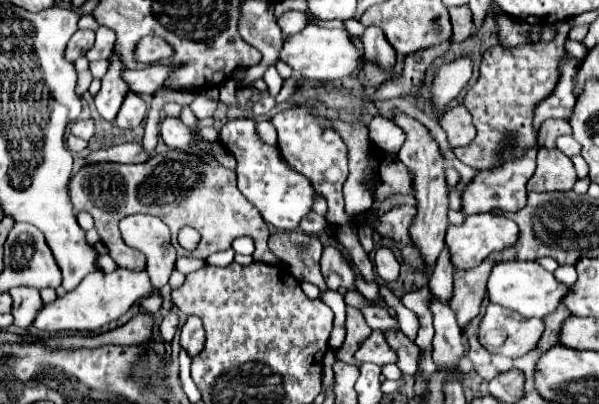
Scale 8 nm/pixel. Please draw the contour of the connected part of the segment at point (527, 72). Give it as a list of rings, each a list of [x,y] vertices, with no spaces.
[[[559,22],[555,38],[537,44],[519,44],[515,48],[493,46],[483,54],[479,68],[479,80],[467,90],[463,100],[465,108],[473,116],[477,136],[471,144],[453,148],[455,156],[471,168],[495,166],[501,158],[515,158],[525,150],[525,146],[535,144],[535,134],[531,128],[533,106],[541,98],[549,96],[557,82],[557,62],[565,52],[565,40],[569,34],[569,22]]]

